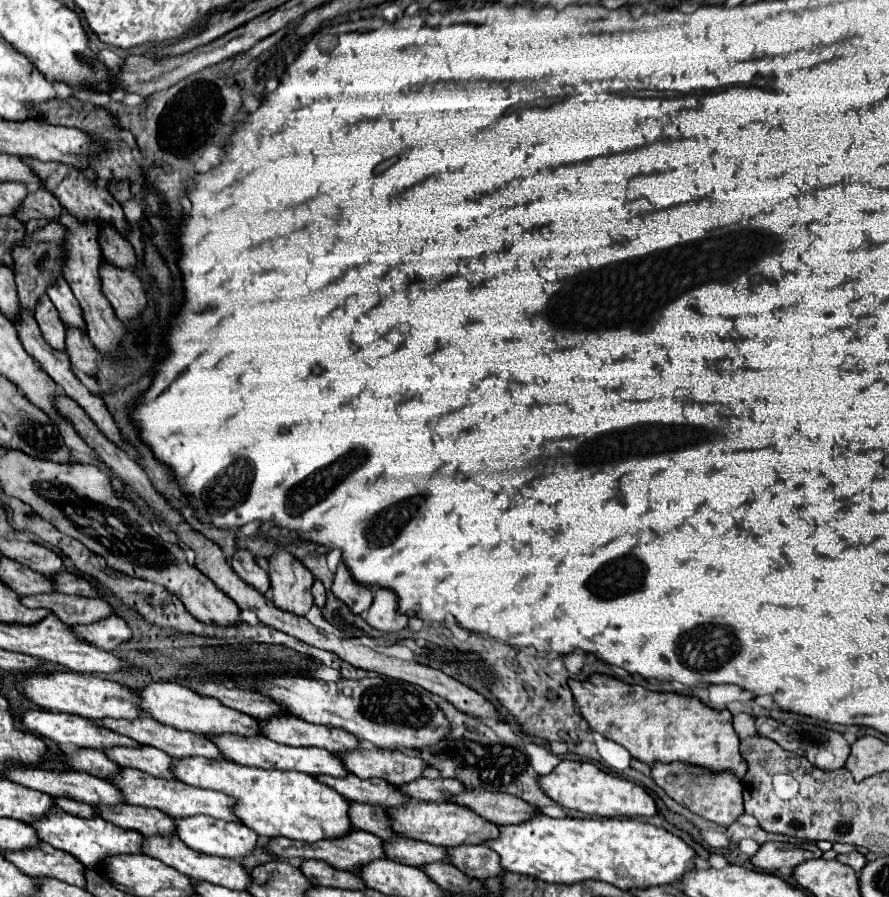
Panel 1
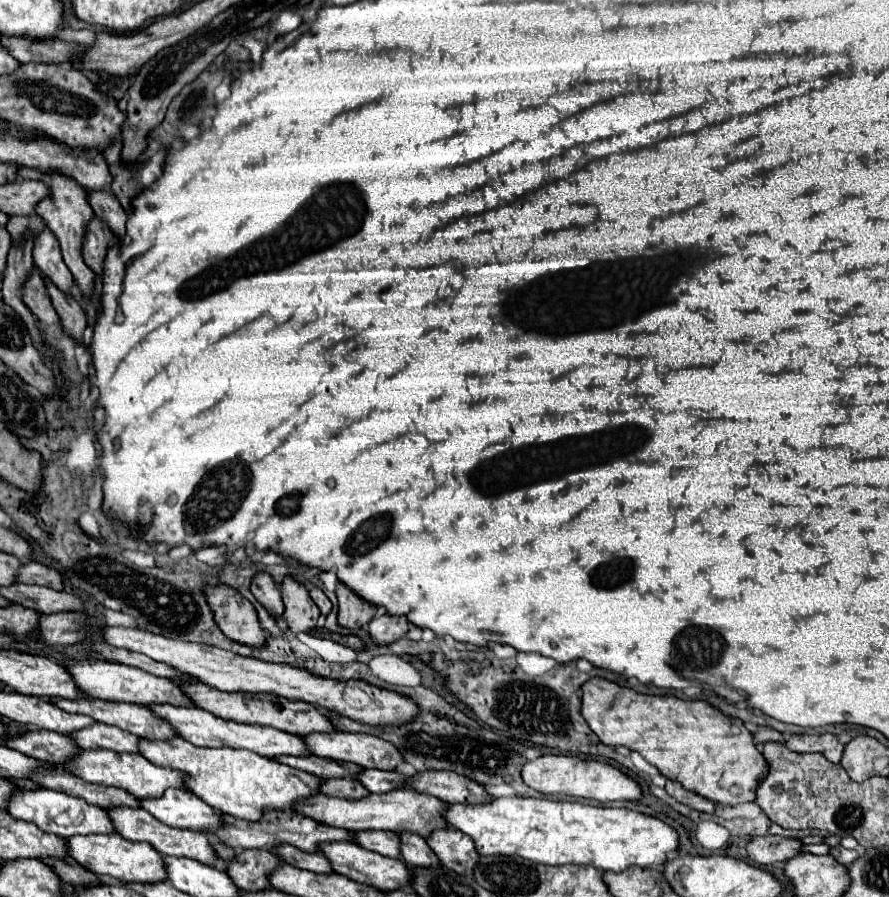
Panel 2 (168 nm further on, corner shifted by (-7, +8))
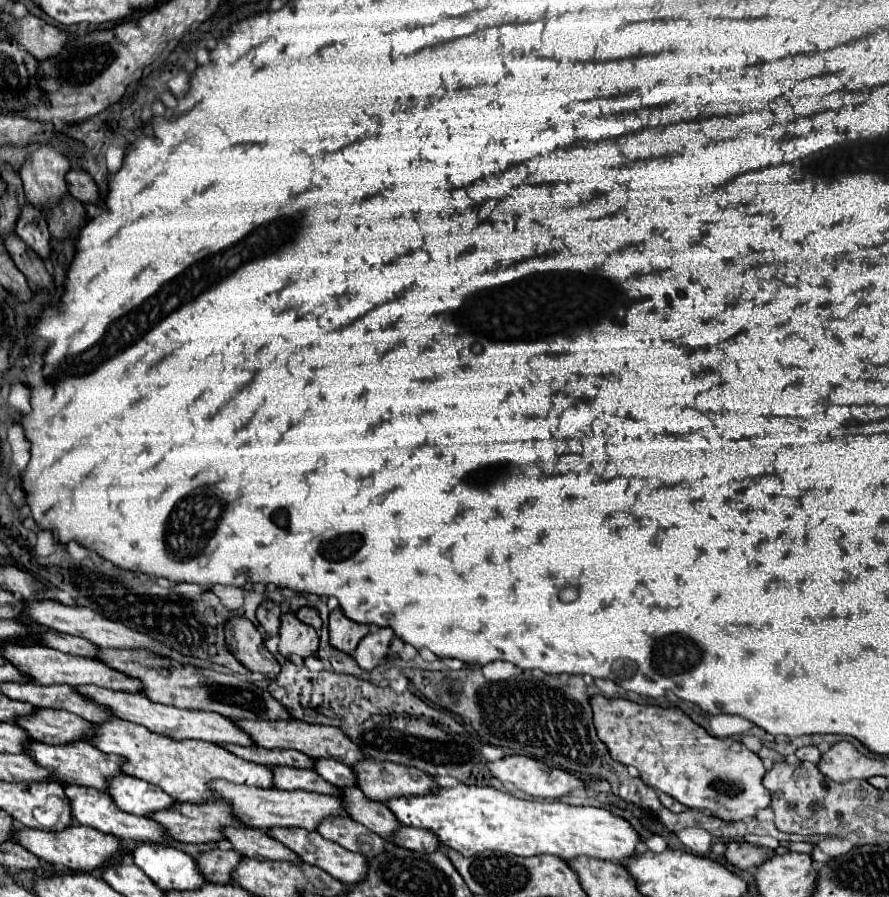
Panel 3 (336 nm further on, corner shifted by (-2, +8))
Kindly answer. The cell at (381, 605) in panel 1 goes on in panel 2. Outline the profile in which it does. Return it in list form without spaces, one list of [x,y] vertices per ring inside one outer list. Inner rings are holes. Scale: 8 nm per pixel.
[[[381,614],[381,616],[375,616],[369,626],[367,626],[369,634],[381,642],[381,644],[387,644],[387,642],[395,642],[399,640],[401,636],[407,634],[409,630],[409,620],[407,616],[391,616],[391,614]]]

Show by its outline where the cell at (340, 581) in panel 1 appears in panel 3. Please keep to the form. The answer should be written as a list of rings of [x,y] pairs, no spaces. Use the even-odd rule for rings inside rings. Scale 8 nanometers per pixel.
[[[342,610],[330,612],[330,644],[346,654],[352,654],[358,646],[358,642],[370,632],[368,626],[358,626],[356,622],[350,622]]]

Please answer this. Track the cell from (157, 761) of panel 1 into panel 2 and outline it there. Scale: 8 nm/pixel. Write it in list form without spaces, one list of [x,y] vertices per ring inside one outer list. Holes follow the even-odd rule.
[[[99,722],[79,730],[79,734],[73,734],[71,738],[85,750],[113,750],[127,754],[139,754],[139,742],[143,740],[131,732]]]

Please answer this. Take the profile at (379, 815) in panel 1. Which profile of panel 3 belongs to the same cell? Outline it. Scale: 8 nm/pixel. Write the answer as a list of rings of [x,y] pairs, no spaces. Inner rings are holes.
[[[272,766],[274,772],[274,788],[278,790],[306,790],[306,792],[318,792],[318,794],[338,794],[336,786],[330,786],[328,782],[322,782],[314,770],[300,770],[292,766]]]

